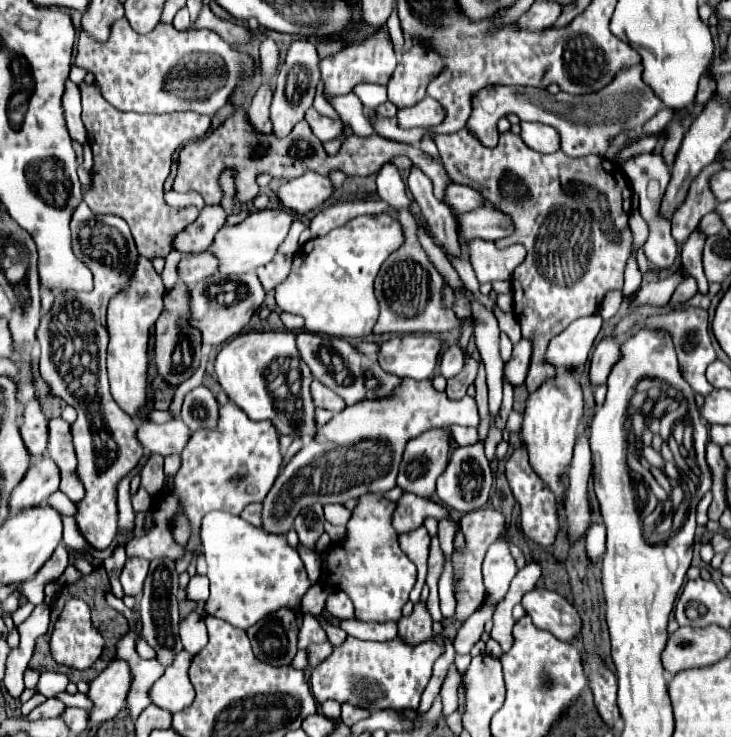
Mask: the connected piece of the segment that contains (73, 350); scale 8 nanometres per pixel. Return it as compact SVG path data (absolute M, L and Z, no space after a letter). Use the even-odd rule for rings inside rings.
M84 200L72 214L70 230L72 250L76 258L94 274L94 288L90 292L58 290L52 308L40 320L36 338L42 346L42 378L48 382L54 396L62 398L78 412L78 418L72 424L72 436L78 456L78 476L84 482L86 498L78 504L76 522L86 542L92 548L104 550L110 546L118 530L116 484L138 464L144 454L144 448L136 436L136 424L114 402L106 376L106 348L110 340L106 328L108 302L128 288L140 254L130 228L122 218L112 214L94 214Z

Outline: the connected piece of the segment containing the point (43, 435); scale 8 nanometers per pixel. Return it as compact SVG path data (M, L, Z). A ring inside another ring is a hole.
M32 398L20 420L20 434L32 456L42 456L48 444L48 419L44 416L36 398Z

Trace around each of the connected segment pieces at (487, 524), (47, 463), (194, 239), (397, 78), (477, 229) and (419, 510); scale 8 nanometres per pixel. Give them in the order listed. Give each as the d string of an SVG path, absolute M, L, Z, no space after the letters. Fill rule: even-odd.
M486 506L482 510L476 510L474 514L464 514L462 516L462 534L464 534L464 548L458 550L454 554L454 594L458 596L456 598L456 612L452 618L442 618L442 624L448 626L456 620L464 622L472 612L476 612L482 604L484 604L484 596L486 596L486 588L484 588L484 582L482 582L482 562L484 562L484 556L486 556L486 550L492 542L496 542L502 534L506 534L506 522L504 522L504 516Z
M50 456L36 458L26 472L24 480L14 488L10 498L12 510L26 508L26 506L40 506L46 504L48 498L58 490L60 484L60 470Z
M220 204L204 206L196 222L192 222L182 234L174 238L174 248L182 250L184 254L206 252L214 242L216 232L226 224L226 216L228 214Z
M412 42L412 48L402 56L400 66L396 66L388 82L388 100L402 108L410 108L426 96L426 86L432 76L442 68L442 58L430 58L418 42Z
M482 206L482 210L472 210L460 216L460 234L464 238L482 238L496 242L514 232L514 222L508 214L494 210L494 206Z
M406 492L398 500L398 510L394 512L394 528L398 530L398 534L412 532L424 526L424 520L428 516L436 520L444 520L444 518L450 518L450 512L430 498L420 498L412 492Z

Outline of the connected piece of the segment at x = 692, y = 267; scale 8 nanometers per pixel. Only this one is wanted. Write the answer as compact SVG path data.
M698 228L692 232L692 236L686 240L684 248L682 248L682 266L686 268L688 274L694 274L694 278L698 280L698 288L702 294L708 294L708 280L704 276L704 268L702 268L702 250L704 250L704 242L706 242L706 234L702 234Z

